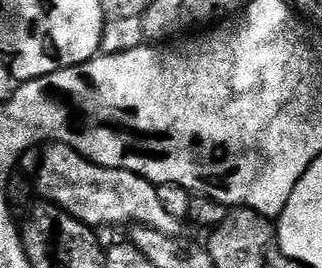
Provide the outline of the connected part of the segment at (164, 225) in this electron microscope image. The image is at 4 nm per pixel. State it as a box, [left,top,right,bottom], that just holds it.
[35,144,183,235]

